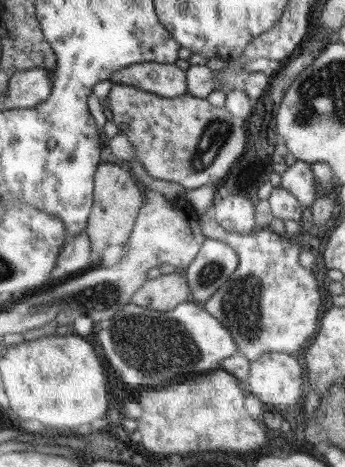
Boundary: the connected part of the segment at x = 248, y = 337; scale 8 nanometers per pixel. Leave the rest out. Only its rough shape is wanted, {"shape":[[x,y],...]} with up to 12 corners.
{"shape":[[268,226],[206,238],[239,256],[205,304],[248,361],[305,350],[322,295]]}

